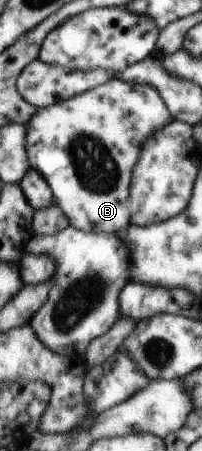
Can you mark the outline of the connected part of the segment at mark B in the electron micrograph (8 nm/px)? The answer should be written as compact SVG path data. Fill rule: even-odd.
M117 78L76 95L54 106L39 107L27 127L26 150L30 167L39 171L51 187L54 203L69 219L69 226L84 232L119 233L130 225L129 190L133 169L142 157L143 143L165 129L173 121L170 109L151 86L125 83Z

